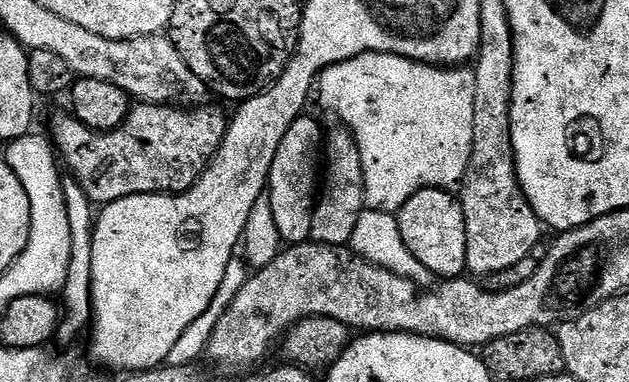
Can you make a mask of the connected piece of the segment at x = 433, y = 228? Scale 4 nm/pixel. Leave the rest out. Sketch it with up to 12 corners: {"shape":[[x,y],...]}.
{"shape":[[414,194],[397,212],[405,248],[436,279],[467,270],[463,203]]}

